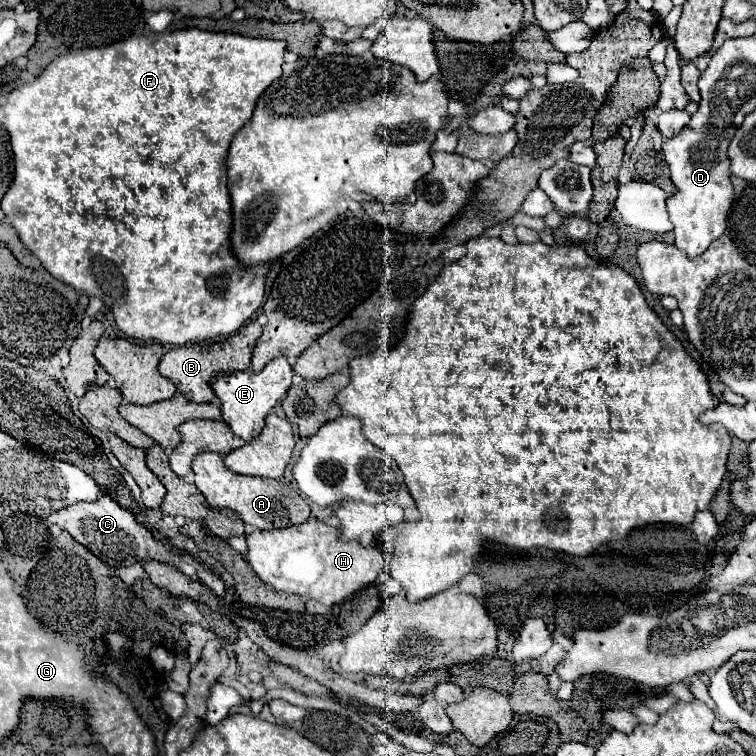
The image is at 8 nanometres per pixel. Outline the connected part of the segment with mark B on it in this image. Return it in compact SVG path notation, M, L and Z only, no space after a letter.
M252 319L246 325L242 325L240 333L228 337L226 341L220 343L212 343L212 345L190 345L190 347L174 347L170 349L160 365L158 371L170 379L180 393L184 393L190 401L194 403L210 403L214 401L214 391L210 387L210 379L218 373L230 373L230 371L244 371L250 367L250 357L252 357L252 349L256 347L258 337L262 335L262 325Z

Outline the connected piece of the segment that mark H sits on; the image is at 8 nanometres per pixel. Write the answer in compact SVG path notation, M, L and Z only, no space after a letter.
M308 519L302 525L252 531L248 539L248 563L256 575L276 591L314 599L322 605L336 605L362 587L374 583L388 567L378 547L364 547L358 541L338 539L340 529Z

